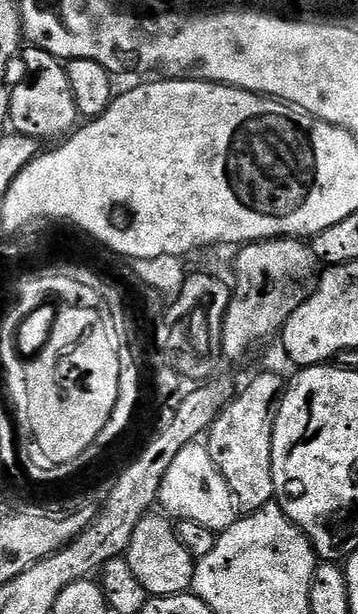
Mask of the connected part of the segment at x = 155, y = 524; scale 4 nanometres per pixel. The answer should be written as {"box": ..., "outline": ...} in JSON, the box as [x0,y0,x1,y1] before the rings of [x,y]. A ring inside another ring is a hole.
{"box":[126,512,196,598],"outline":[[[149,512],[140,521],[138,528],[134,528],[126,557],[131,571],[134,576],[138,576],[138,581],[142,583],[142,588],[146,588],[149,596],[161,598],[191,591],[196,562],[177,536],[173,523],[163,513]]]}

